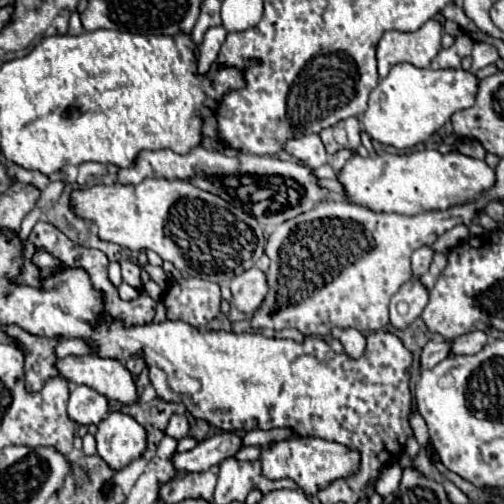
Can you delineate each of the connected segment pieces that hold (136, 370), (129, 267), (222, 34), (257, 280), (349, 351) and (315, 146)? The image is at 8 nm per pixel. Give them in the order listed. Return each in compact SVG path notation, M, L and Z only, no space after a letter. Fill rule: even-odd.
M134 357L134 359L128 359L126 363L124 363L124 367L132 373L132 377L134 379L138 379L140 377L140 373L146 369L146 365L144 365L144 361L142 361L142 357Z
M122 261L120 263L122 265L122 279L130 285L130 287L134 287L134 289L142 289L142 281L140 281L140 267L136 265L136 263L132 263L132 261Z
M212 27L212 29L206 31L204 41L200 45L200 63L198 63L200 73L206 73L210 69L210 65L216 61L224 39L226 39L226 29L224 27Z
M258 267L246 269L230 281L230 291L236 309L250 315L254 309L258 309L262 297L266 295L266 275Z
M334 329L332 335L344 345L344 353L352 359L358 359L366 351L366 339L356 329Z
M314 133L296 137L296 139L288 139L284 145L284 151L296 159L302 159L310 167L320 167L328 159L320 137Z

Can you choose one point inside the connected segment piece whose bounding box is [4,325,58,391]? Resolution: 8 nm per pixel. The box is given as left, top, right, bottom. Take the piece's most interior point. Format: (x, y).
(39, 366)

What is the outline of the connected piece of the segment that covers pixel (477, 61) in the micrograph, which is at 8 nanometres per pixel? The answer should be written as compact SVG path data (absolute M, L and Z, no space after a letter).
M474 43L474 51L472 51L472 71L478 71L490 63L496 63L500 59L496 47L488 45L488 43Z

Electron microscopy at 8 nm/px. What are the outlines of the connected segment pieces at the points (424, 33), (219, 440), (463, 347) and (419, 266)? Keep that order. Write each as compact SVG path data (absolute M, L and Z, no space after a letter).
M436 19L426 21L414 33L386 31L378 41L378 75L384 79L398 63L412 63L416 67L430 67L430 61L440 51L442 25Z
M220 433L208 437L206 441L198 443L192 451L174 453L174 467L180 471L200 473L214 465L220 465L224 459L234 457L242 449L242 437L236 433Z
M472 331L472 333L466 333L466 335L456 337L450 343L450 355L470 355L470 353L478 353L478 349L482 349L482 345L486 345L486 333Z
M420 247L420 249L414 251L414 255L412 255L412 271L414 271L414 277L422 277L428 271L428 267L432 263L432 257L434 257L432 247Z

